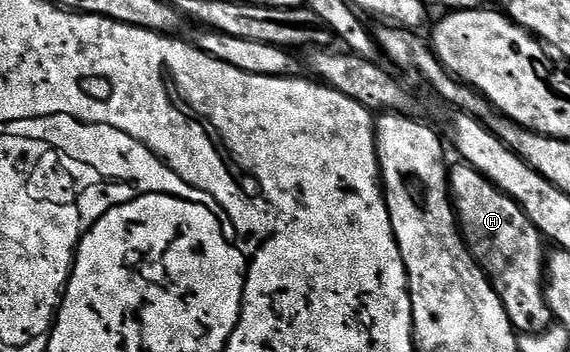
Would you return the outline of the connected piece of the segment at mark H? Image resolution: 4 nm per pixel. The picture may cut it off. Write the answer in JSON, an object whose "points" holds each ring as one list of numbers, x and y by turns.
{"points":[[458,164,449,169,449,192,467,250,497,291,516,330,525,334,546,329,553,318,545,292,544,238,517,202,505,196,492,181,486,181,471,165]]}

